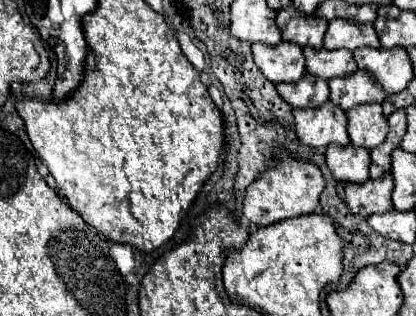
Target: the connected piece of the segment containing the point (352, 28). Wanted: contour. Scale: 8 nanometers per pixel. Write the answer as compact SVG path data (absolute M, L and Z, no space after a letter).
M329 20L329 28L325 32L325 44L323 48L327 50L337 50L337 48L379 48L379 38L375 36L373 24L351 24L349 20Z

